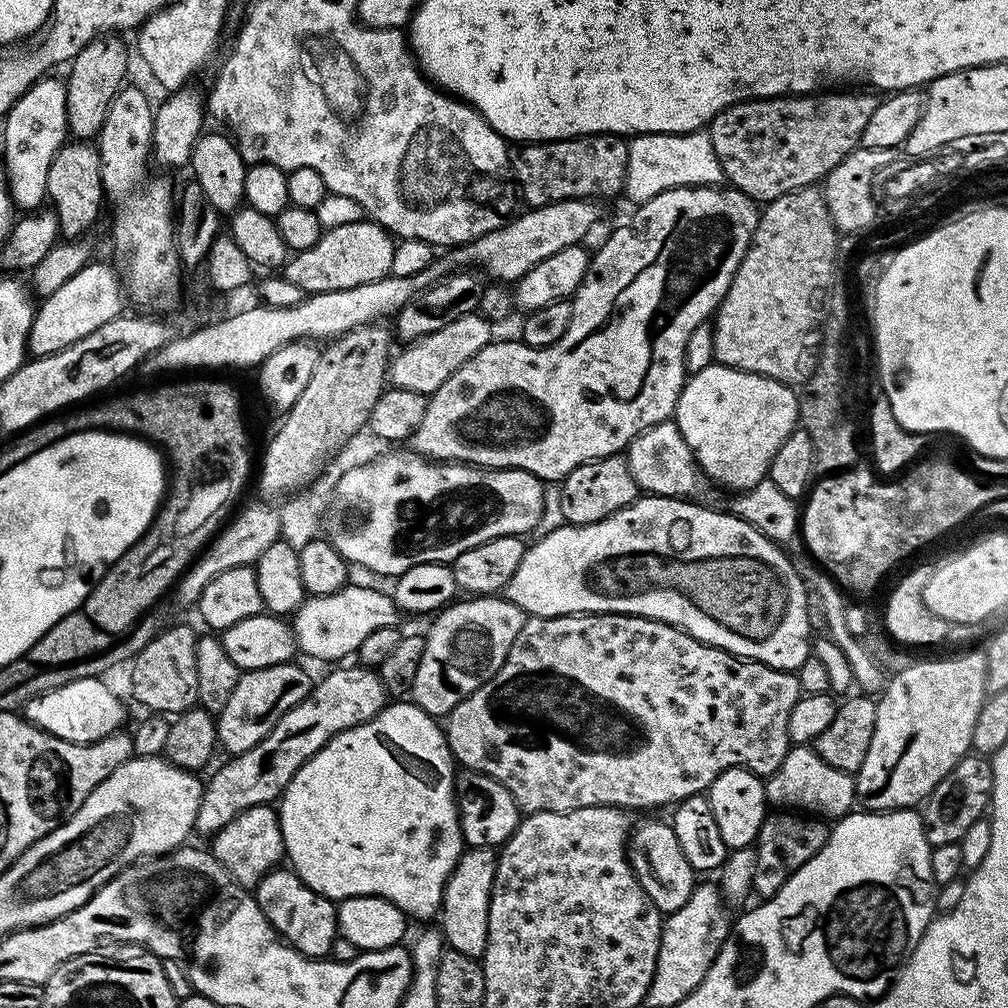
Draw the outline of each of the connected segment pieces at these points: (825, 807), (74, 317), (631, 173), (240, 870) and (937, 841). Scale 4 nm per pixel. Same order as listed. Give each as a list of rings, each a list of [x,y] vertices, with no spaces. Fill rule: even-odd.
[[[808,746],[789,747],[786,758],[773,776],[767,777],[764,795],[769,805],[777,804],[780,810],[799,810],[820,818],[839,818],[853,811],[856,799],[856,782],[849,773],[838,770],[822,759]]]
[[[90,262],[66,286],[58,286],[54,294],[43,297],[44,304],[35,309],[32,329],[28,335],[28,351],[33,357],[49,356],[98,330],[98,326],[110,322],[110,318],[121,315],[126,296],[122,291],[122,280],[108,264]]]
[[[707,131],[679,132],[678,134],[645,132],[642,140],[644,144],[638,145],[637,148],[635,145],[634,148],[635,155],[637,152],[640,157],[637,160],[635,157],[634,167],[628,167],[624,179],[623,195],[629,196],[634,202],[633,205],[639,206],[644,201],[662,194],[665,185],[670,188],[716,186],[724,180],[724,172],[714,154],[714,146],[710,142]]]
[[[259,804],[235,816],[221,832],[216,833],[214,843],[214,854],[224,869],[249,890],[255,889],[265,874],[277,867],[286,856],[277,809],[267,804]]]
[[[979,754],[963,756],[954,766],[954,770],[950,770],[950,774],[946,774],[946,778],[942,778],[942,782],[934,786],[928,799],[923,801],[924,833],[928,843],[933,848],[960,844],[963,836],[970,830],[970,826],[984,818],[989,811],[993,786],[991,759]]]

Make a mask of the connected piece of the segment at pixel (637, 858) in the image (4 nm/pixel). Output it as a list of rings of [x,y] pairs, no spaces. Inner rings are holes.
[[[644,820],[633,827],[628,837],[628,860],[632,864],[644,892],[653,906],[661,914],[671,914],[682,910],[686,902],[690,902],[692,889],[698,883],[697,873],[693,872],[686,854],[682,854],[682,846],[678,846],[678,838],[674,834],[671,823],[660,820]]]

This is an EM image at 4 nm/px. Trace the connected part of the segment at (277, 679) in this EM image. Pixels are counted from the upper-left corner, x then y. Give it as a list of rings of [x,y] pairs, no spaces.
[[[296,662],[266,666],[262,670],[241,671],[238,686],[230,694],[230,702],[216,716],[216,738],[221,749],[228,751],[229,757],[241,756],[246,750],[258,746],[270,730],[294,706],[298,706],[312,692],[314,676]]]

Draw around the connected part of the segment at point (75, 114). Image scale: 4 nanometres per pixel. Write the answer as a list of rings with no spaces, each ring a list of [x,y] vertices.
[[[116,34],[99,36],[70,61],[64,86],[66,114],[69,133],[77,141],[88,142],[99,137],[102,122],[106,122],[106,110],[110,110],[110,102],[114,102],[114,94],[118,94],[125,87],[127,80],[124,79],[128,76],[128,48],[120,39]]]

